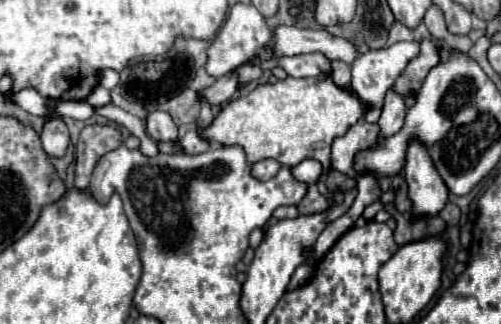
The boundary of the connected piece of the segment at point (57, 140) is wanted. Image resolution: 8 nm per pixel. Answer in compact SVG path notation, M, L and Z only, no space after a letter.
M58 113L48 115L42 127L40 139L42 139L42 147L48 153L48 157L62 157L66 153L66 147L70 143L70 133Z

